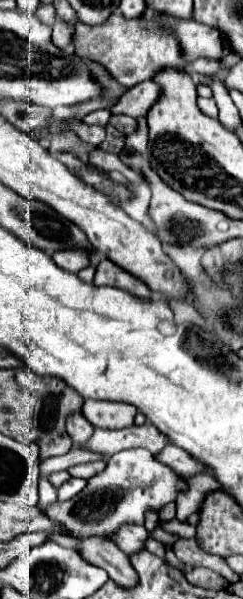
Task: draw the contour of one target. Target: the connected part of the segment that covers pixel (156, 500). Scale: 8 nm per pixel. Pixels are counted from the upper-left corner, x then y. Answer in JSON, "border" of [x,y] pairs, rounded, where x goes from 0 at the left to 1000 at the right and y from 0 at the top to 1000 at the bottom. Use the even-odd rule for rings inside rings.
{"border":[[[539,748],[465,758],[440,768],[440,781],[366,798],[342,821],[325,821],[300,835],[276,838],[218,838],[185,858],[218,868],[243,868],[292,891],[309,895],[432,895],[449,898],[473,881],[506,871],[588,875],[597,851],[638,848],[654,851],[687,838],[712,838],[728,821],[753,818],[761,808],[728,798],[728,791],[654,775],[613,751],[597,748]]]}

